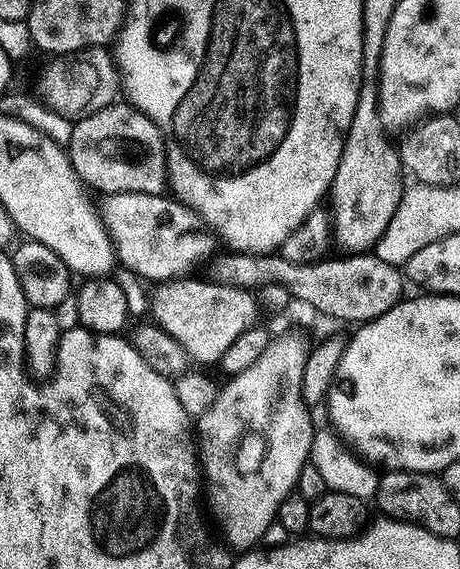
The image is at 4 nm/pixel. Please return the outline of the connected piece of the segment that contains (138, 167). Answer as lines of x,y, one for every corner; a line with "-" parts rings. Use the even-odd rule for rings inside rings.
131,104
120,105
102,108
73,125
66,147
68,159
85,187
101,190
101,195
122,192
164,194
170,182
164,135
141,110

